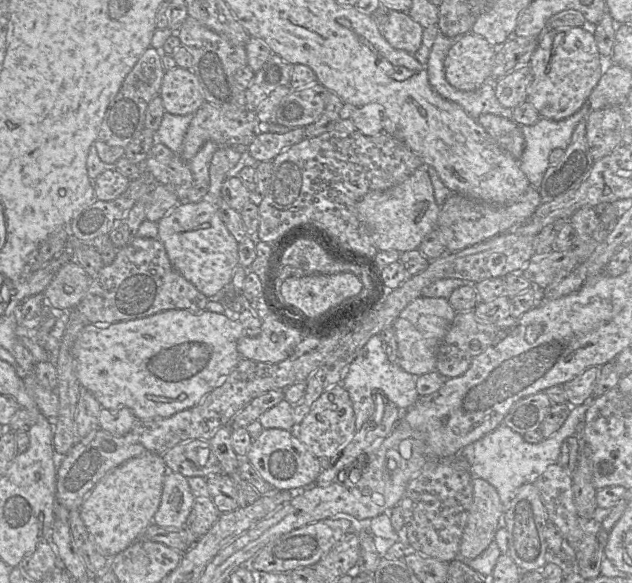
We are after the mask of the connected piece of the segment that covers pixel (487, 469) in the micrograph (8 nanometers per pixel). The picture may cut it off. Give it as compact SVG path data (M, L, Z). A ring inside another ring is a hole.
M590 402L573 406L561 428L539 443L527 442L521 434L503 422L490 433L462 449L461 455L468 462L471 476L484 479L496 488L505 512L520 486L534 483L549 465L558 462L563 441L577 433L578 425L583 423L589 406Z

